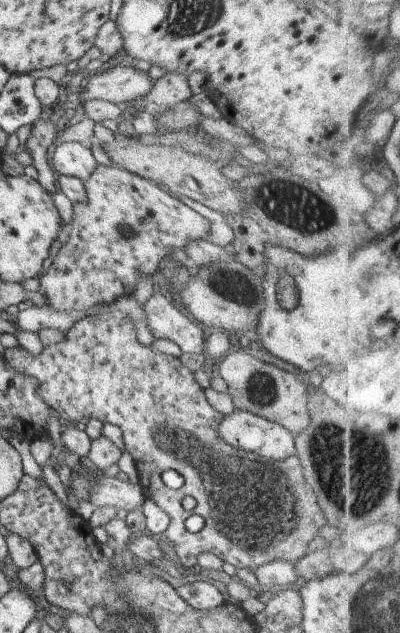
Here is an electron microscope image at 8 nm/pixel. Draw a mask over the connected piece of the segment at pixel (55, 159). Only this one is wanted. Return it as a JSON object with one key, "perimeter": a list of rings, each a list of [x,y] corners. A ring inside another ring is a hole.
{"perimeter":[[[78,142],[57,144],[49,158],[55,174],[71,175],[84,181],[98,165],[91,151]]]}

